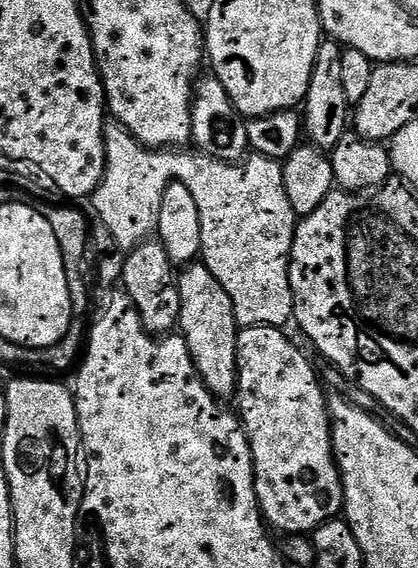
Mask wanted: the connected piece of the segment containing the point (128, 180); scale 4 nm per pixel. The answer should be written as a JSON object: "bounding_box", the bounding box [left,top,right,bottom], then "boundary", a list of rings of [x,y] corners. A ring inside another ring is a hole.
{"bounding_box":[90,120,298,328],"boundary":[[[115,120],[105,125],[104,147],[106,168],[90,205],[96,209],[105,232],[121,246],[117,246],[121,251],[132,250],[156,234],[162,192],[166,192],[172,181],[186,184],[190,196],[194,196],[194,204],[198,204],[198,220],[202,224],[200,258],[230,295],[237,327],[284,328],[287,322],[293,321],[294,298],[288,261],[298,217],[278,193],[278,178],[275,173],[272,175],[278,163],[260,154],[245,157],[243,162],[219,162],[191,152],[184,158],[188,167],[180,170],[180,158],[176,155],[179,153],[142,145]]]}

